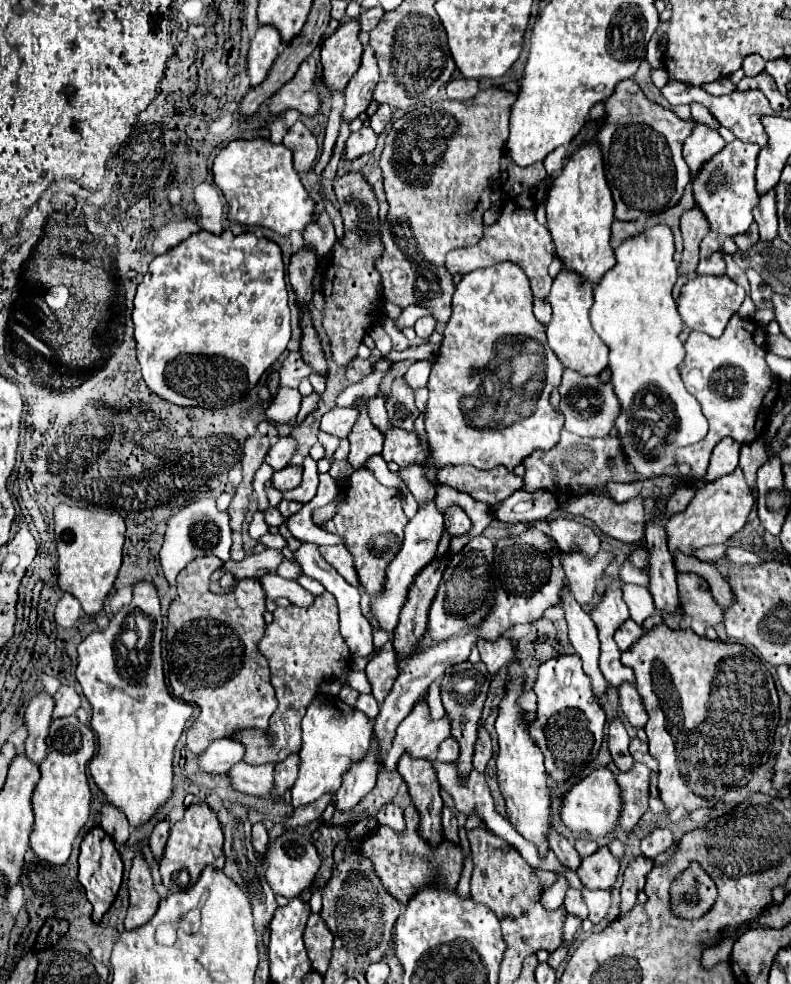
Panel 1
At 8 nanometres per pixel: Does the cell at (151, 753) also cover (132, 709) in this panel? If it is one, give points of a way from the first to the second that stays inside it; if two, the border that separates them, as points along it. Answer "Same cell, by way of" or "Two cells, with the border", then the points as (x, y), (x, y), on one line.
Same cell, by way of (148, 741)

